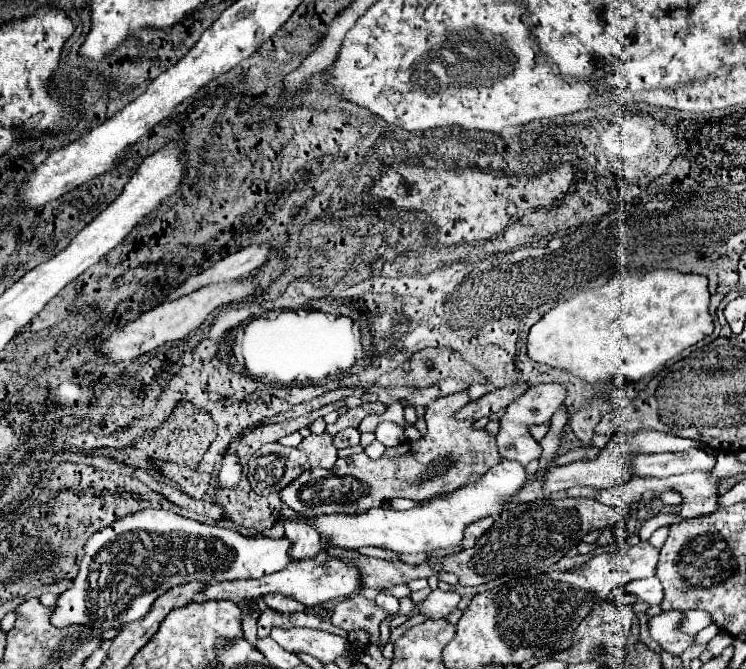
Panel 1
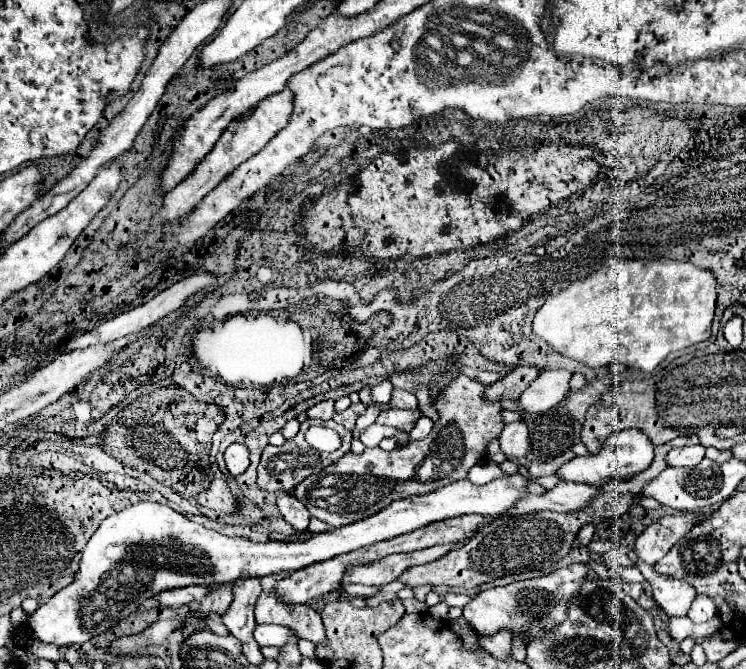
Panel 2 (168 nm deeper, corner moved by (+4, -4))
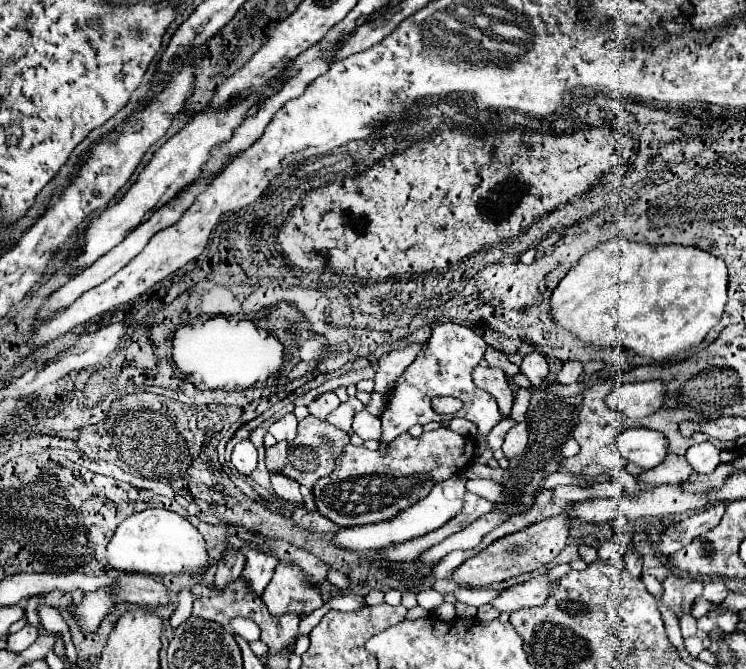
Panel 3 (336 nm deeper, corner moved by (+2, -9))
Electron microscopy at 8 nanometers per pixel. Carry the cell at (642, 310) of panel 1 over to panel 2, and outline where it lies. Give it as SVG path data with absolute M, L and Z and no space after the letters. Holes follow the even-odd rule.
M617 256L607 258L603 268L595 270L591 276L569 284L557 294L549 294L545 304L537 310L533 332L557 352L593 368L623 362L625 366L639 368L641 372L653 372L671 352L699 344L711 336L715 300L715 276L707 268L667 258L629 260Z

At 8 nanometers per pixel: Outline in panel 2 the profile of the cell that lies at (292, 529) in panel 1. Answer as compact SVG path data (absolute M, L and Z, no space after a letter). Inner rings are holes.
M283 492L283 494L277 496L277 506L279 506L283 518L295 530L299 530L299 532L307 530L307 526L309 526L309 512L307 512L307 508L305 508L305 504L301 500L295 500L295 496L289 494L289 492Z

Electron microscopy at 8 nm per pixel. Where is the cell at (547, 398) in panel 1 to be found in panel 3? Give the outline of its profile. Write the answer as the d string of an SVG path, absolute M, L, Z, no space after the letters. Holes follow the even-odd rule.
M517 423L511 427L503 441L503 451L523 451L527 447L527 425Z

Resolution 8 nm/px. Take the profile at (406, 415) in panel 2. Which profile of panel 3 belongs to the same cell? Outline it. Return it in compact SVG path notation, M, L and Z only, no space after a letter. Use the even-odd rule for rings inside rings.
M453 321L439 323L433 329L429 343L419 351L415 361L405 369L405 373L397 381L397 387L391 393L391 399L385 407L385 411L381 413L381 423L383 423L383 437L381 439L393 441L401 433L407 433L413 425L425 425L431 421L445 421L445 419L453 419L453 417L463 417L463 419L473 421L479 427L479 433L475 436L476 454L473 461L487 463L493 457L493 453L485 445L485 435L491 431L493 425L497 425L501 421L501 413L499 413L493 397L489 397L489 393L477 389L471 379L471 371L483 359L485 351L487 351L485 341L471 327L459 325ZM439 395L457 397L457 399L461 399L463 407L455 415L439 415L431 407L431 399L439 397Z

